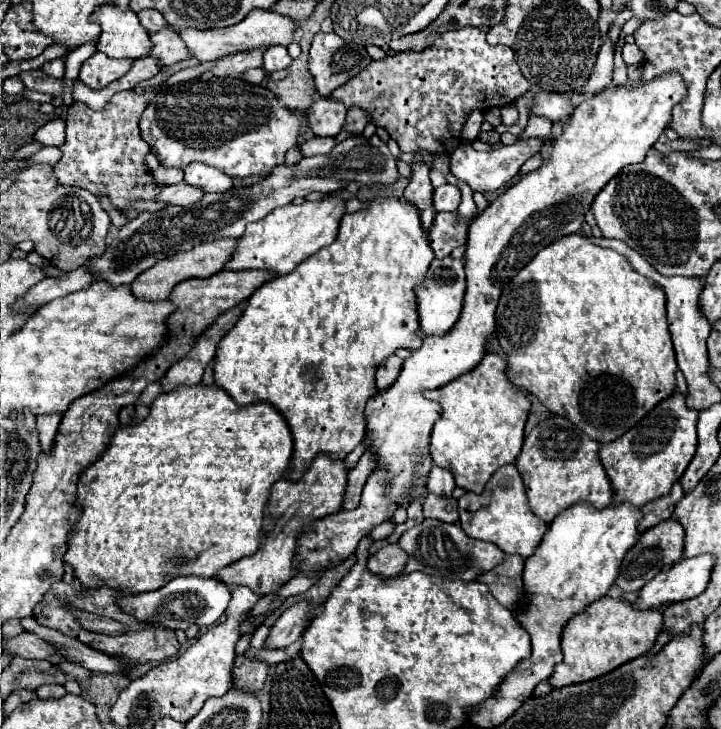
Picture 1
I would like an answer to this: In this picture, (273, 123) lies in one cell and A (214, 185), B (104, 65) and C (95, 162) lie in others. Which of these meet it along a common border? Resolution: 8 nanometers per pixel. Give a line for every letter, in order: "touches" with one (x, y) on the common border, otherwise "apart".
A: touches (209, 165)
B: apart
C: touches (140, 130)

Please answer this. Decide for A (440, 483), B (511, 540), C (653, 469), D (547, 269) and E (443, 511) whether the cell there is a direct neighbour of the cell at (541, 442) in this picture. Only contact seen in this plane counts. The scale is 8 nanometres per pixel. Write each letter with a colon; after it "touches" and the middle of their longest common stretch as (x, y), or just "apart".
A: apart
B: touches (527, 497)
C: touches (605, 474)
D: touches (585, 433)
E: apart

